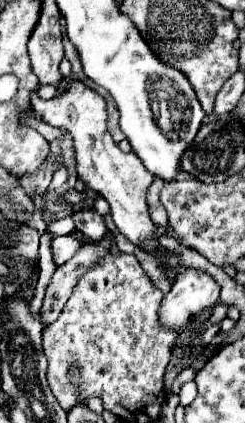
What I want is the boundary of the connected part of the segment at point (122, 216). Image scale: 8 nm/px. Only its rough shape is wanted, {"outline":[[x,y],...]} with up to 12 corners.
{"outline":[[84,83],[31,104],[72,133],[78,179],[110,203],[132,243],[154,239],[154,175],[106,129],[106,101]]}

